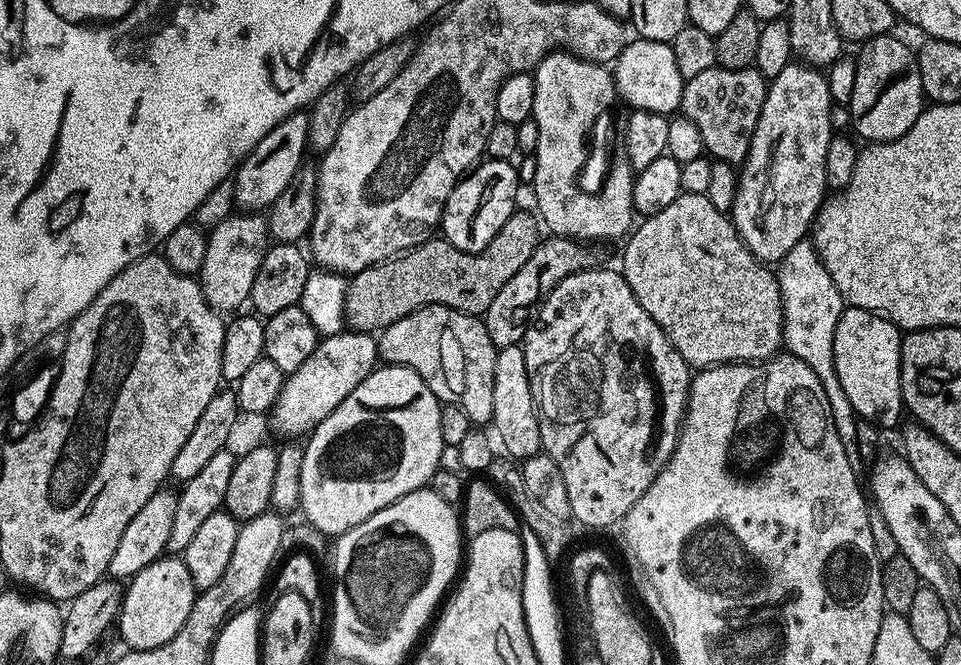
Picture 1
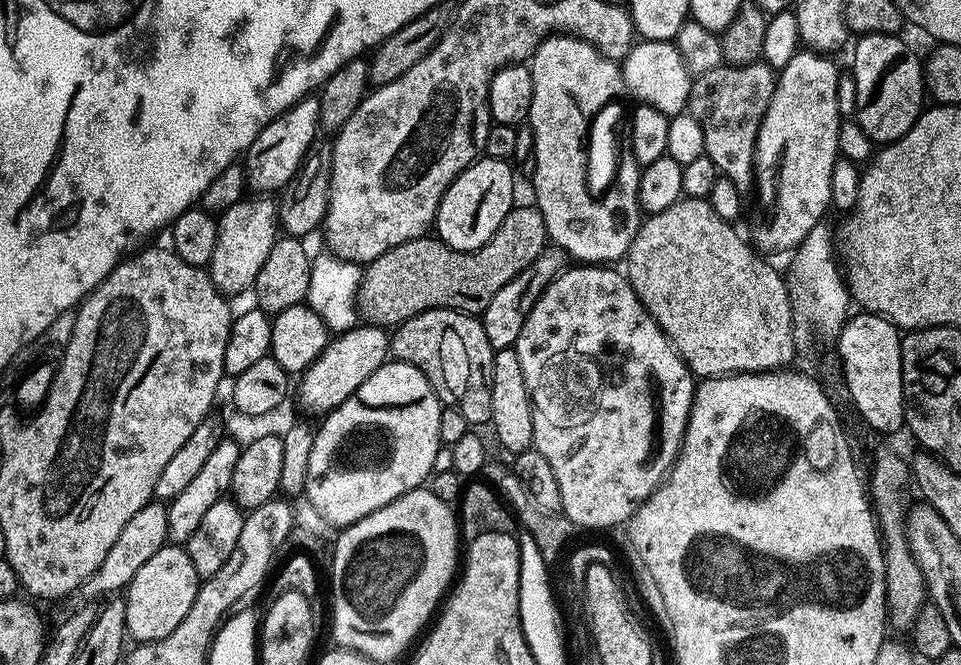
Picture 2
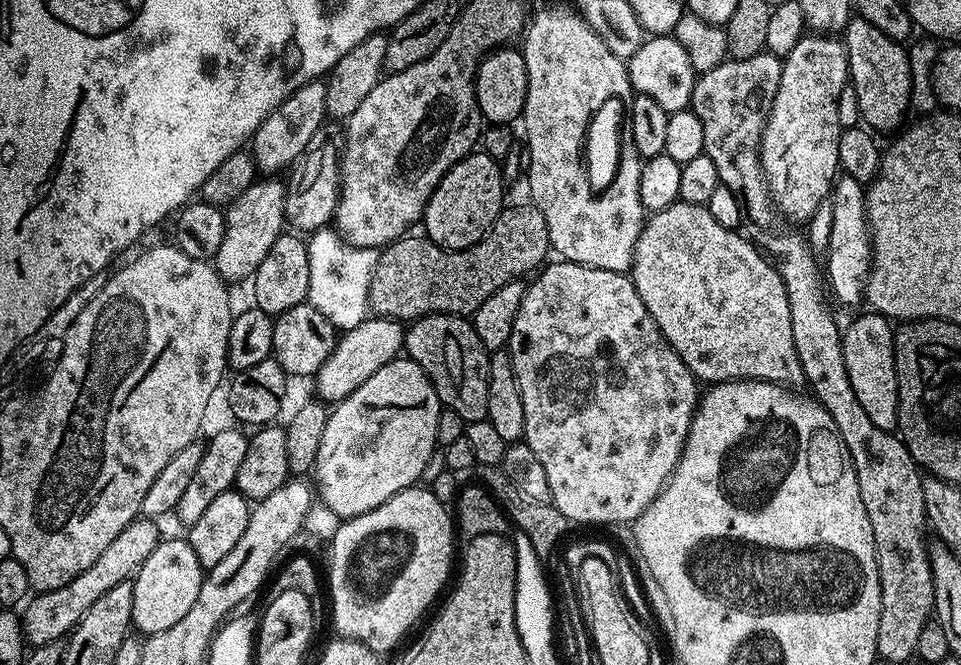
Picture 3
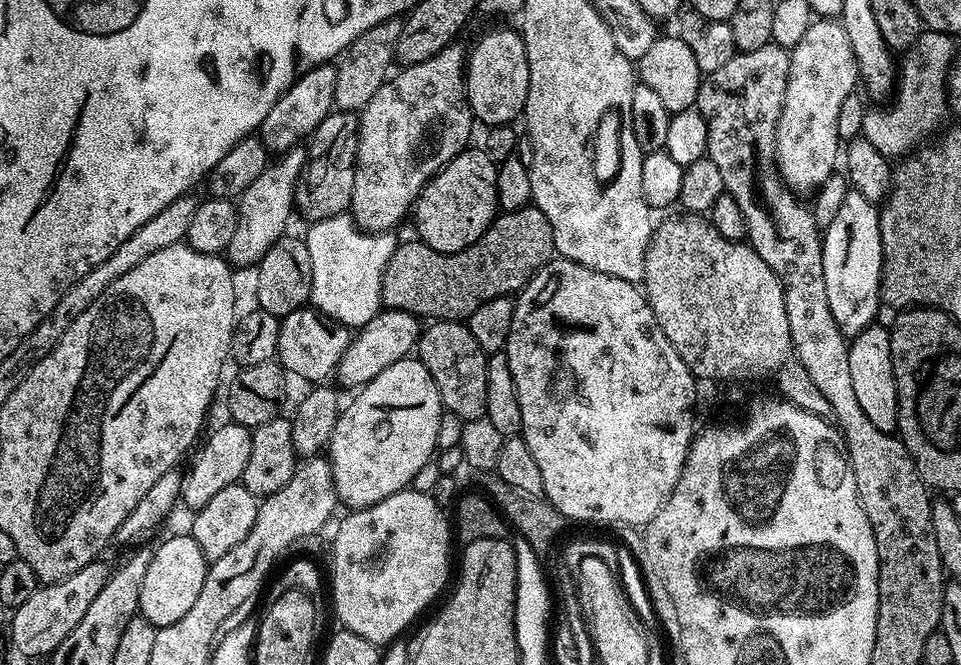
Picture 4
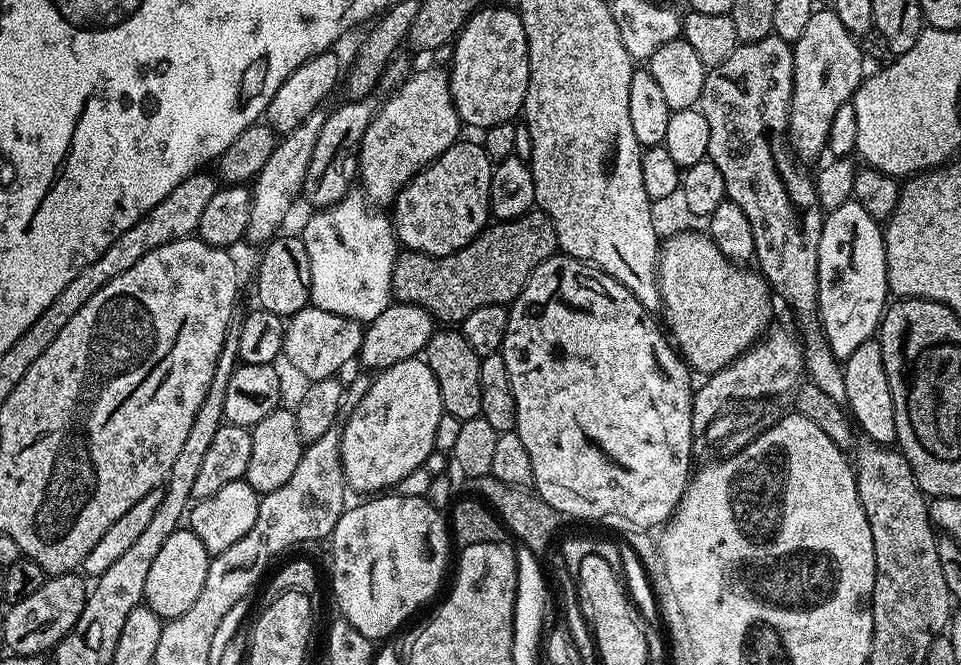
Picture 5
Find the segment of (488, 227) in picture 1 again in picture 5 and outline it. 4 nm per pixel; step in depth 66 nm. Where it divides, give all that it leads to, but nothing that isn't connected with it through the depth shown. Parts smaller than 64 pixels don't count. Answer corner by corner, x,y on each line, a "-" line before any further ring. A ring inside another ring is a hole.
457,142
409,183
408,188
397,197
394,235
405,249
425,252
431,256
445,256
462,250
475,236
484,231
490,220
489,200
494,162
484,153
483,143

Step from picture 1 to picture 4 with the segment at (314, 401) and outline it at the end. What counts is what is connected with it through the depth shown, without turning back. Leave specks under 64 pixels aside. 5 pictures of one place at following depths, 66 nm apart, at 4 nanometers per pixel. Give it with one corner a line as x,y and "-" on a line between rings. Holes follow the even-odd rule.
381,310
377,312
369,324
364,325
349,339
348,348
340,358
340,364
335,368
335,375
351,390
359,389
369,384
374,377
382,374
386,366
394,366
394,362
405,359
415,349
416,341
422,331
422,324
409,312
394,312

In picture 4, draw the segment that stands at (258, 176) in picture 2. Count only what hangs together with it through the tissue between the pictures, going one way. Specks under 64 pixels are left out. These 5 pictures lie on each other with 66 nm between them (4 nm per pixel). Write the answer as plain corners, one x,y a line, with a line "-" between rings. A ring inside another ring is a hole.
331,63
320,64
304,75
297,76
296,81
278,98
278,102
274,102
270,114
266,114
258,129
260,141
269,153
283,154
311,137
316,127
333,111
335,77
336,69

